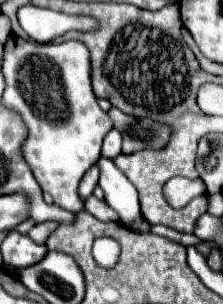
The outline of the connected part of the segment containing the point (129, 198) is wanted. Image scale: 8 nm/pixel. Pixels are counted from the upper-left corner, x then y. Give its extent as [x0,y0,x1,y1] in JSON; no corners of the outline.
[97,157,141,223]

